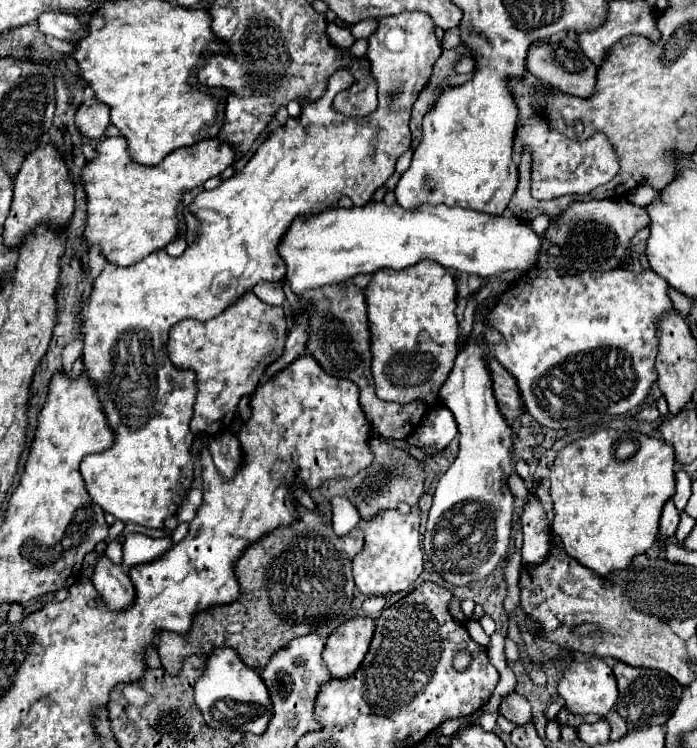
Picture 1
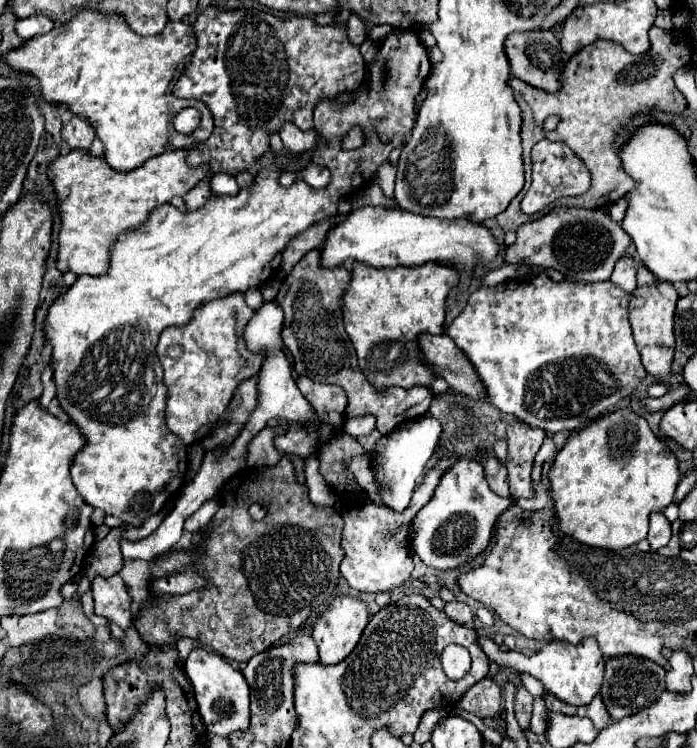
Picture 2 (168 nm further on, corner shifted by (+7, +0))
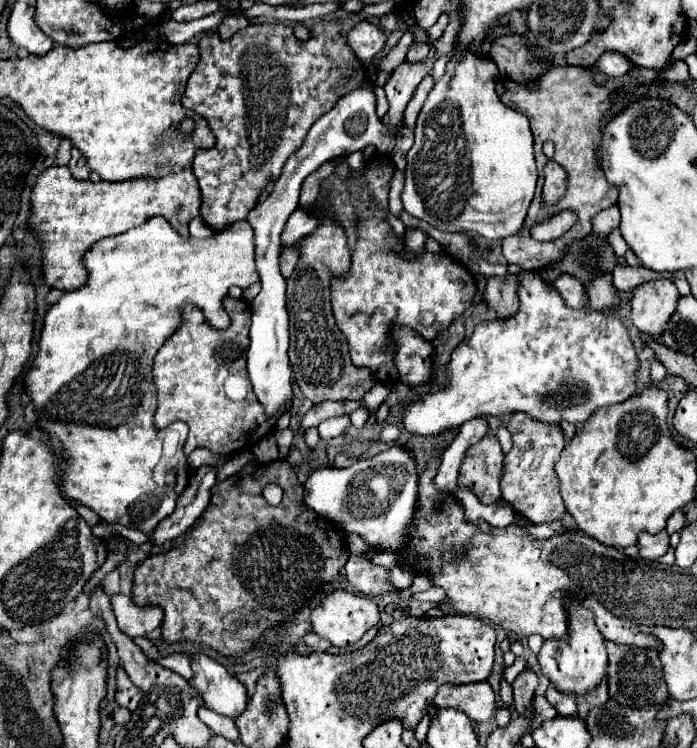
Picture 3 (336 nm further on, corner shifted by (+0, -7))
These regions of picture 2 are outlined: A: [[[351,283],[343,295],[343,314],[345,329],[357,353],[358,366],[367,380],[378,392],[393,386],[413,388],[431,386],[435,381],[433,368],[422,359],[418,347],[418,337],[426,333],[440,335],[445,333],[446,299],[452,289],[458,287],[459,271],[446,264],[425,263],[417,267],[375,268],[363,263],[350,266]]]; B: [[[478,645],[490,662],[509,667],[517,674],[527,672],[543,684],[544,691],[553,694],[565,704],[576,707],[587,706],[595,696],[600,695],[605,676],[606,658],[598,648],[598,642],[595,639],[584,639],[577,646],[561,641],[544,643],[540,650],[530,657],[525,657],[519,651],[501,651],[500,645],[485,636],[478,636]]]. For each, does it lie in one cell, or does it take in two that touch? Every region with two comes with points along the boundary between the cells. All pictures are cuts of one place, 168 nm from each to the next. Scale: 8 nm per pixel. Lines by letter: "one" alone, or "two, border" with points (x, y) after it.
A: one
B: one

